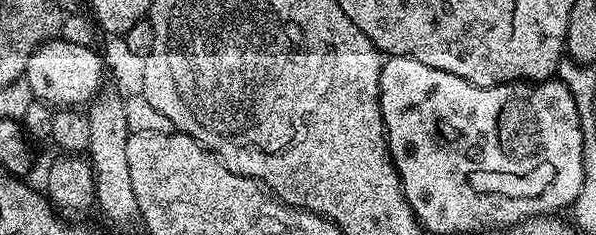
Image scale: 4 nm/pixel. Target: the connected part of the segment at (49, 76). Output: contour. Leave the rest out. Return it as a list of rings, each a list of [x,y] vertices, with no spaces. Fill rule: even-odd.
[[[60,38],[48,40],[33,51],[31,58],[27,58],[27,70],[23,78],[27,86],[31,86],[34,97],[47,105],[57,108],[88,105],[103,86],[103,60],[95,53],[93,48],[74,46]]]

